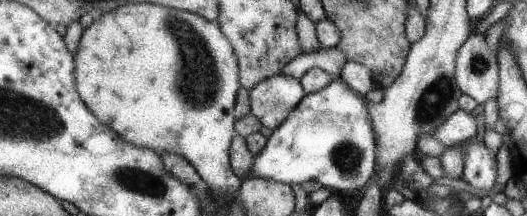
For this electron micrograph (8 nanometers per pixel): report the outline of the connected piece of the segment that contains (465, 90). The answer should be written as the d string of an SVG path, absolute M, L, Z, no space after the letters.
M471 33L464 44L457 50L455 56L454 80L462 94L471 96L477 104L483 104L486 100L497 97L499 66L495 52L488 48L480 33Z

